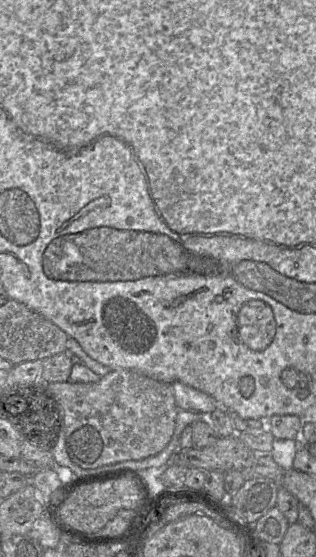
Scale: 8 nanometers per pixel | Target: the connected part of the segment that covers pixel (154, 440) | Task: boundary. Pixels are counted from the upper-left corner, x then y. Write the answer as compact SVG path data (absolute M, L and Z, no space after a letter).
M111 369L94 383L47 383L47 390L62 408L62 429L70 459L83 469L126 460L140 460L156 455L170 442L175 430L178 407L171 384L157 381L138 372Z

